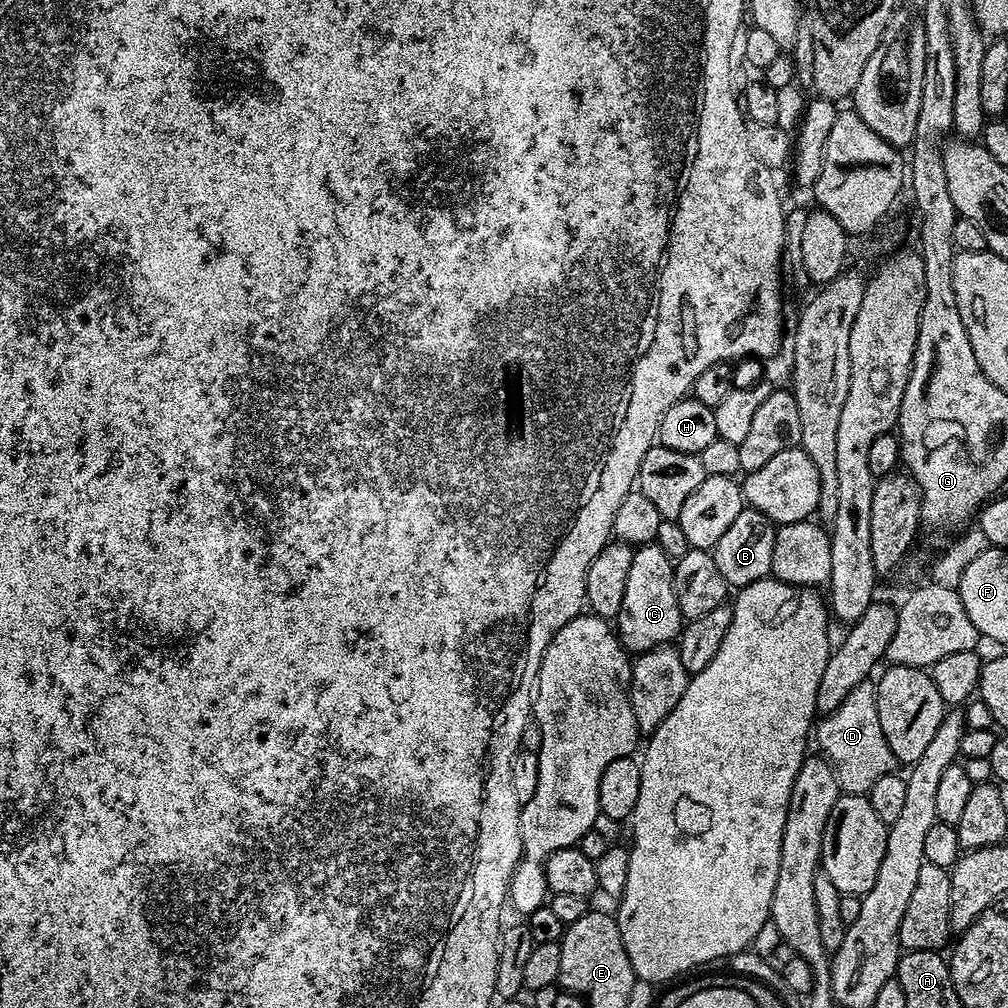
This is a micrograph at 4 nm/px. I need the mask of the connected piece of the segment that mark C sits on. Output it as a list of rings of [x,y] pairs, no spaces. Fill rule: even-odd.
[[[654,542],[639,545],[632,553],[626,594],[622,594],[622,610],[616,615],[614,627],[621,645],[632,654],[671,645],[679,637],[682,617],[676,597],[674,561]]]

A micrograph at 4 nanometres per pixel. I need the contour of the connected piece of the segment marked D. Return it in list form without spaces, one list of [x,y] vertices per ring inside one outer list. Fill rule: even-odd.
[[[861,686],[846,694],[846,702],[815,725],[814,740],[820,743],[819,751],[836,771],[841,793],[849,796],[865,795],[878,778],[897,771],[898,762],[886,742],[886,734],[882,734],[882,722],[878,722],[876,694],[871,687]]]

